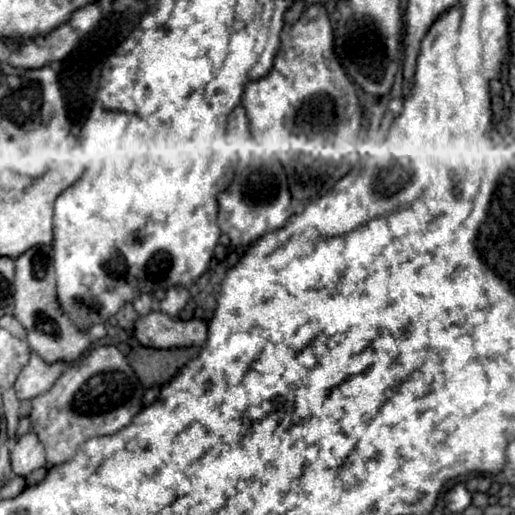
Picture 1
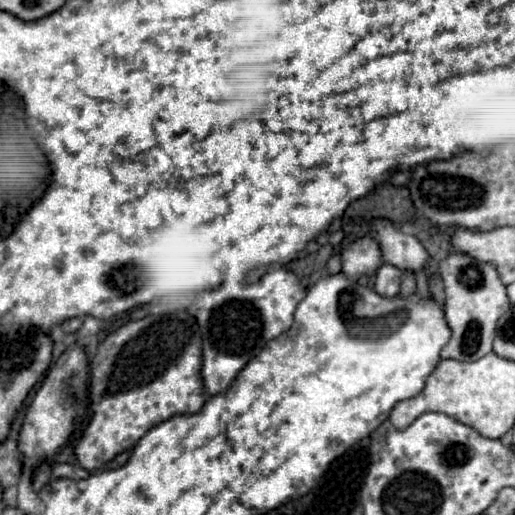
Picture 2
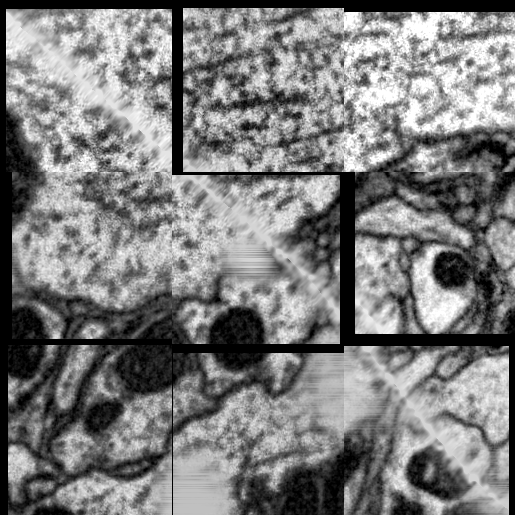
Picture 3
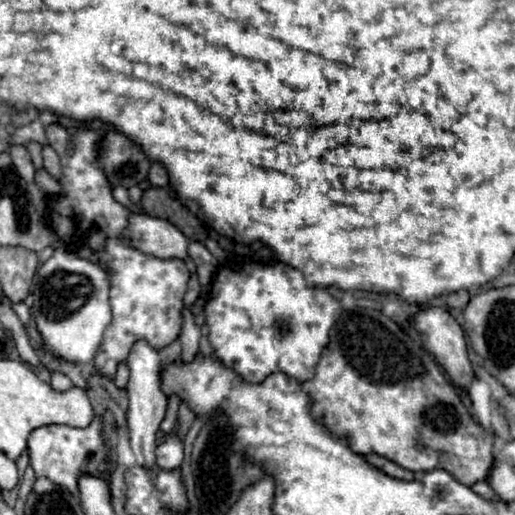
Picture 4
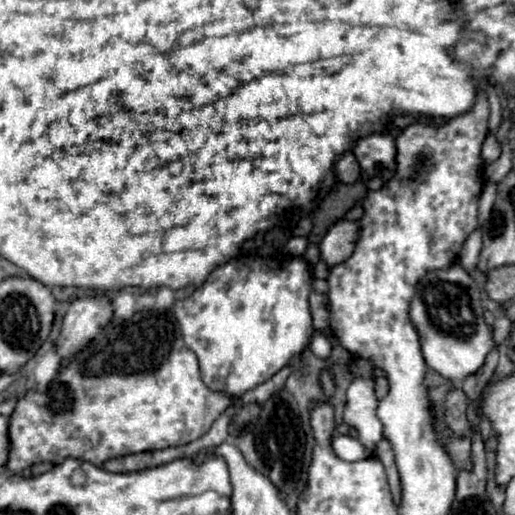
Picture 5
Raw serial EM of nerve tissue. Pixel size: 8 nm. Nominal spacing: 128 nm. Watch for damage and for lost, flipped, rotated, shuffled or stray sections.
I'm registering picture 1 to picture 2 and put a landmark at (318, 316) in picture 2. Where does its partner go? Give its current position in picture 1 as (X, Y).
(187, 227)

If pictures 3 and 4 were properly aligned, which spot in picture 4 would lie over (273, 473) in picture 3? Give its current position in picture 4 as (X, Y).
(241, 461)

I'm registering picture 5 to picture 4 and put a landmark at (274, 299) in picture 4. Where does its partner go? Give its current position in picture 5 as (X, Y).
(242, 298)

